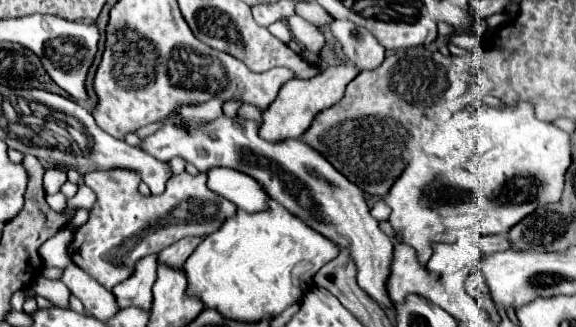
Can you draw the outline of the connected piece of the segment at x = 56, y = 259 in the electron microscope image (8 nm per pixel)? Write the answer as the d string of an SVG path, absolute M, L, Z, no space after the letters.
M65 226L59 234L55 234L53 238L49 238L41 248L39 248L39 254L43 258L43 264L45 266L57 266L57 268L65 268L71 258L67 254L67 248L71 244L71 238L73 238L73 230L71 226Z

